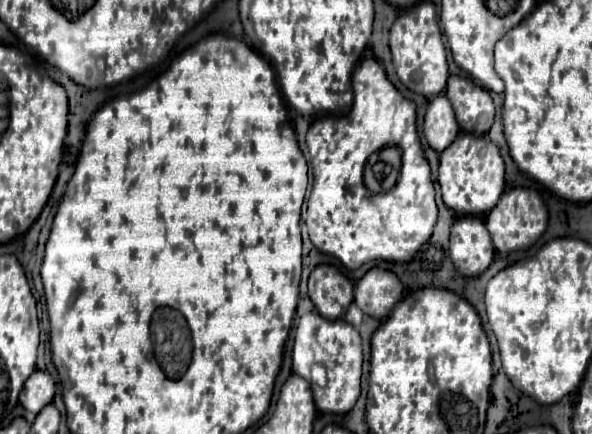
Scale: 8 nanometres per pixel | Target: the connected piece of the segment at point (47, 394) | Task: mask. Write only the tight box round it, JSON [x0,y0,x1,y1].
[19,370,55,414]

